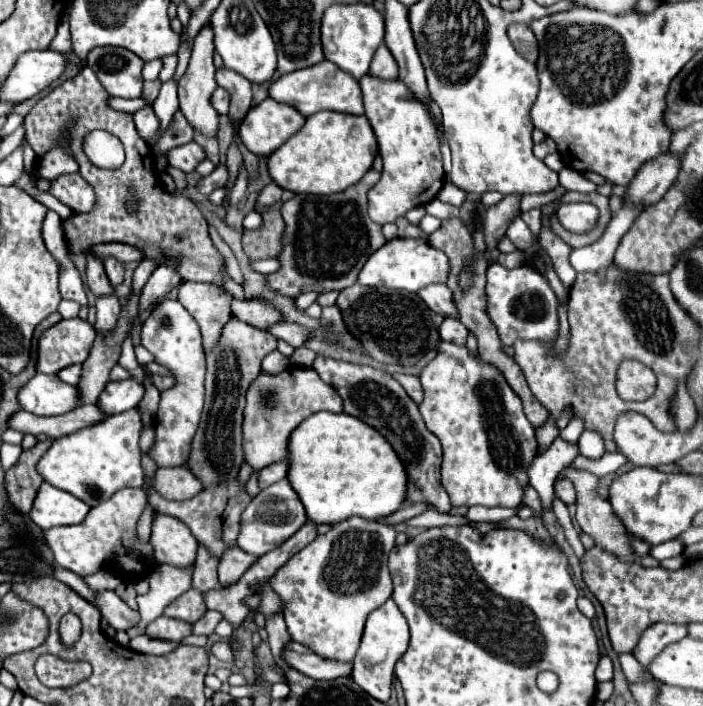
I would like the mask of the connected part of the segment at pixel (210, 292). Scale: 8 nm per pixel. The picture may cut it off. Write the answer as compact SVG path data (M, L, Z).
M184 282L180 286L178 300L198 322L200 332L202 332L202 348L206 354L216 346L218 336L222 336L222 326L226 326L226 320L230 318L230 298L232 294L224 292L220 286L206 286L200 282Z

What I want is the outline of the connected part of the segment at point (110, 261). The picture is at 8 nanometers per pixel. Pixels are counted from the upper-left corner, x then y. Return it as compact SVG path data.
M106 258L104 268L106 268L106 274L108 274L112 286L120 286L120 284L124 282L124 268L122 268L122 264L120 264L118 260L114 260L114 258Z

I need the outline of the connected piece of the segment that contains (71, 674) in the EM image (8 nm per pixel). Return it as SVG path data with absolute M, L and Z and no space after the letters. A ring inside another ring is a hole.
M45 654L38 658L35 673L38 679L49 688L71 687L90 676L88 662L82 662L82 660L66 662L52 654Z

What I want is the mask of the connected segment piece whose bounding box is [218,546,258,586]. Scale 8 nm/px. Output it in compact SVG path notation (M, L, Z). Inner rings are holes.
M238 546L230 548L224 558L220 560L220 566L218 566L218 576L220 576L220 586L232 586L232 582L242 576L250 566L252 562L256 562L258 558L254 558L252 554L246 554L244 550L240 550Z

